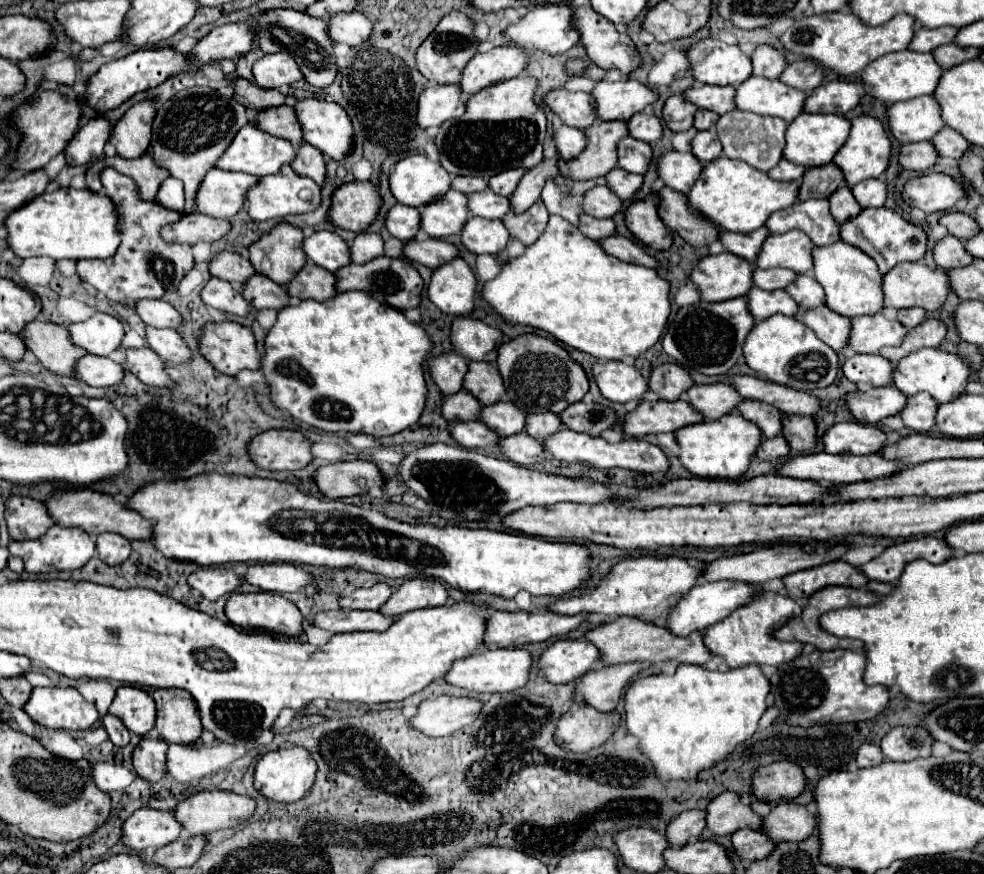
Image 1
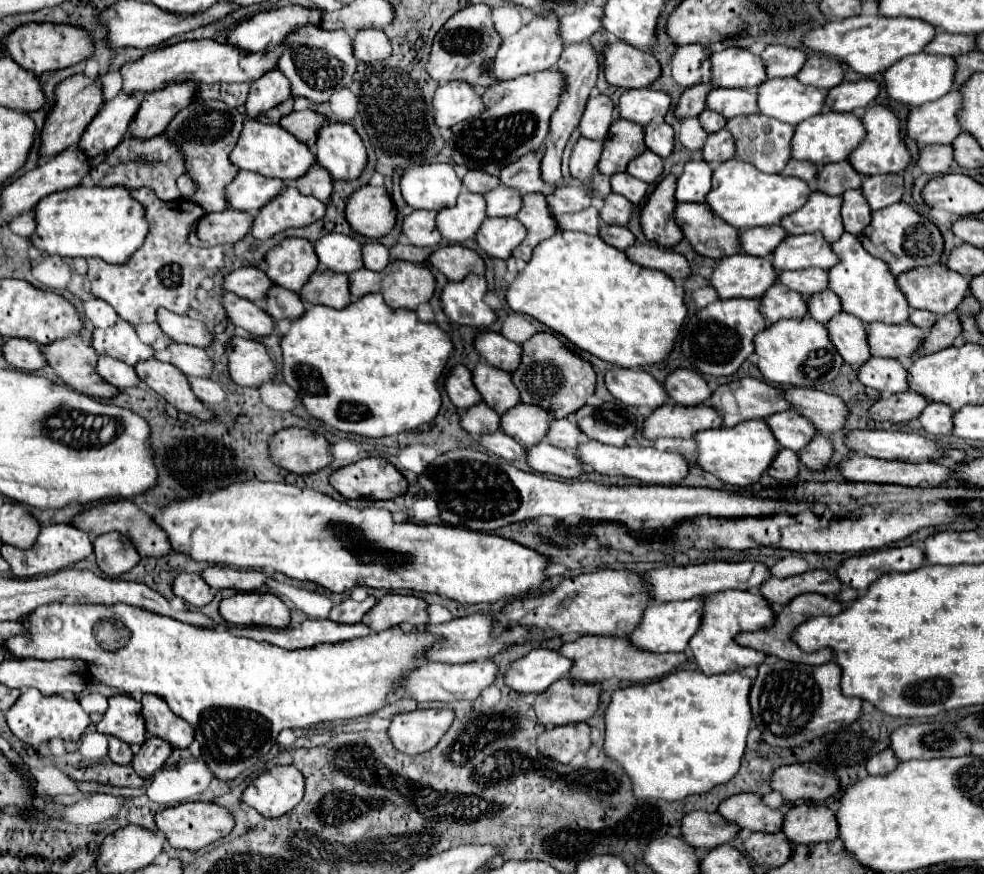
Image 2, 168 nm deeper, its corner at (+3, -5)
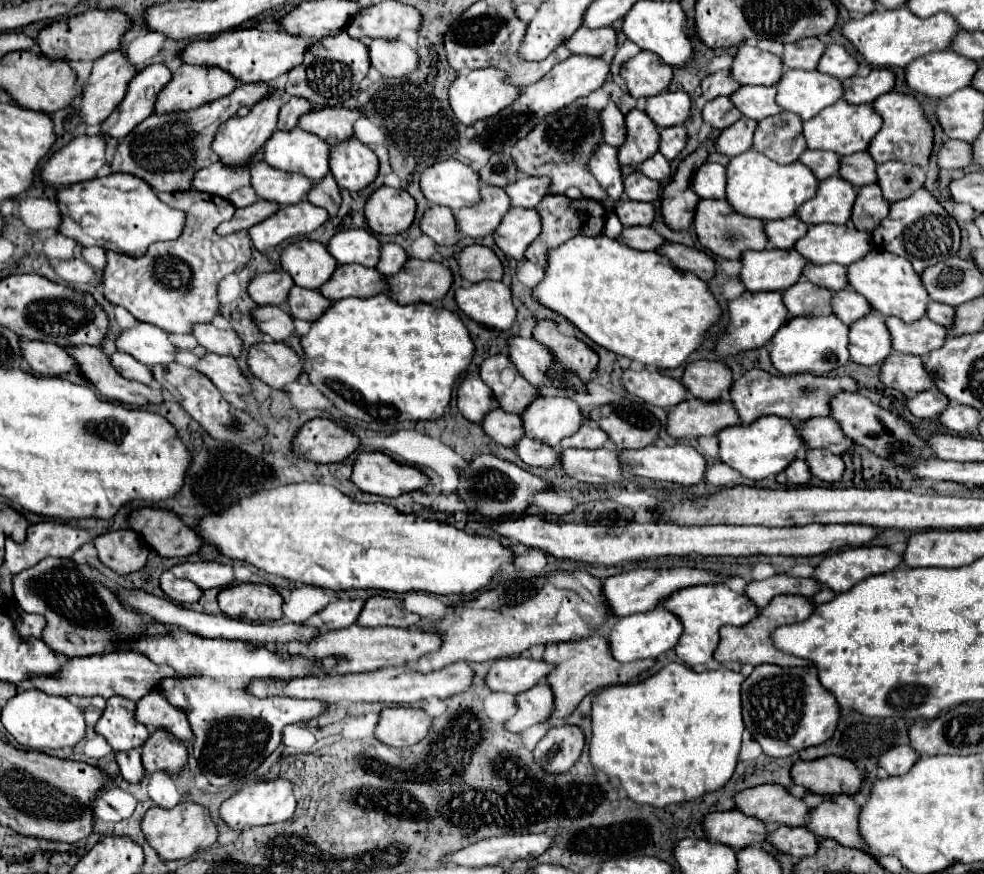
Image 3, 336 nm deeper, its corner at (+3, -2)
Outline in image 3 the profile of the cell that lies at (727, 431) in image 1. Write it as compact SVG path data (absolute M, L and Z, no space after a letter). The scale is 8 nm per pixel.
M761 416L751 424L729 426L727 430L721 430L717 434L717 440L719 440L717 458L749 480L763 480L779 474L781 470L785 470L785 466L789 466L789 462L793 462L793 458L797 458L799 448L803 448L803 442L797 436L793 420L777 416Z

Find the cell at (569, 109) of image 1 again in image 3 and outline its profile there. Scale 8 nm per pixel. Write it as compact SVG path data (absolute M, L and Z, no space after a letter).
M609 100L609 104L599 112L599 120L601 120L601 128L603 128L603 140L615 148L619 148L625 142L625 120L621 110L615 106L613 100Z

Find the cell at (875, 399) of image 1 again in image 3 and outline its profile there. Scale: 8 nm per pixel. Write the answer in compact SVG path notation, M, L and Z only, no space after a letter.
M935 386L925 392L915 394L915 398L905 400L905 406L915 418L927 418L927 420L937 418L937 414L941 414L941 410L945 410L947 404L949 400Z

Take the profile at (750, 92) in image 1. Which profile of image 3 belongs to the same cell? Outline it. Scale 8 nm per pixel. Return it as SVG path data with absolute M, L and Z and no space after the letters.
M785 70L775 86L775 102L783 110L793 112L803 120L811 120L815 114L843 96L841 82L817 70Z

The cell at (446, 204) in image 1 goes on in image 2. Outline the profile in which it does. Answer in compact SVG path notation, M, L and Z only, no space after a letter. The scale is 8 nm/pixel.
M463 187L457 205L437 213L437 229L441 231L443 239L451 243L461 243L473 239L485 219L485 197Z

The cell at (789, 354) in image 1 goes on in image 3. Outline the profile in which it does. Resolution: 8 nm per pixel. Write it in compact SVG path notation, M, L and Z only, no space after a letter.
M833 314L823 316L823 318L813 318L813 316L791 318L771 338L771 346L769 346L771 364L783 376L793 376L793 374L803 374L803 372L811 372L815 376L825 376L829 372L841 368L849 360L847 332L849 332L849 326L845 326Z

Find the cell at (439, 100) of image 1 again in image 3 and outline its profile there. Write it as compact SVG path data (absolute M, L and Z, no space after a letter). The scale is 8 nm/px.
M485 68L485 70L473 70L473 72L461 72L455 82L449 86L449 106L455 114L455 118L469 126L475 120L481 118L489 118L493 114L497 114L499 110L503 110L505 106L509 106L519 94L517 86L511 86L505 82L505 74L501 70L493 70L493 68Z

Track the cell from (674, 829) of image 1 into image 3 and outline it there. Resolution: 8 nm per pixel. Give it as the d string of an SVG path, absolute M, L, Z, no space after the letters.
M729 810L705 814L703 830L711 842L741 850L751 844L761 844L765 840L765 834L769 832L769 826L757 818L741 814L739 810Z

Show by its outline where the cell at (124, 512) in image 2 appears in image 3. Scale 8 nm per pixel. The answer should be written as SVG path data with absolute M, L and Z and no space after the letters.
M137 508L127 516L127 528L143 534L143 540L159 556L191 556L199 550L201 540L177 518L177 514L159 508Z

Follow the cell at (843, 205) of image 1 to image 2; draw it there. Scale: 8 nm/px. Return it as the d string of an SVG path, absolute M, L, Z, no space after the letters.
M859 189L845 191L843 193L843 209L841 209L845 231L849 233L861 233L865 227L869 227L871 221L871 209L865 201L863 193Z

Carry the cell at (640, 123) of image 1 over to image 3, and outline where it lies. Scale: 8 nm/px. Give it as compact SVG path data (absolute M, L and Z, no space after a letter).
M683 126L663 128L661 130L661 140L659 140L659 152L667 160L673 160L685 148L685 142L687 142L687 134L685 134Z

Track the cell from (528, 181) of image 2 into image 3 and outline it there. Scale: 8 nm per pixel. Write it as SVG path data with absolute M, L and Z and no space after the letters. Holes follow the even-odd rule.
M573 104L571 108L567 106L565 110L559 110L557 114L545 118L545 122L537 124L537 130L533 130L533 134L529 134L521 142L517 142L517 146L513 146L511 158L521 174L551 178L549 186L551 194L565 194L569 186L577 186L585 198L601 202L607 194L605 190L601 190L597 180L587 172L589 154L597 148L601 140L603 138L601 138L601 126L597 126L597 110L587 110ZM551 134L559 134L559 146L553 144Z

